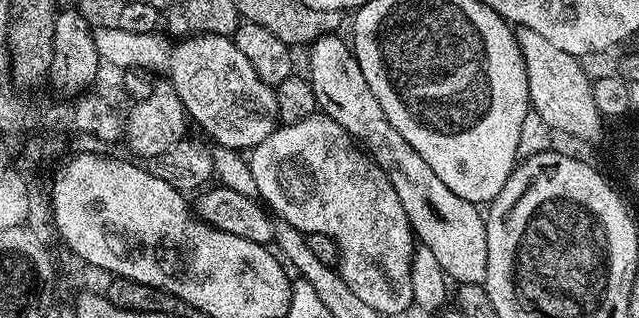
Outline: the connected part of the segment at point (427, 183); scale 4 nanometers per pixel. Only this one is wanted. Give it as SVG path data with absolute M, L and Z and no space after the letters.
M335 32L325 34L309 46L311 55L307 58L305 74L315 93L316 107L328 118L337 120L337 124L341 124L341 128L345 128L387 173L393 192L397 192L397 200L401 200L401 208L405 208L411 233L433 252L444 275L455 284L482 283L487 277L487 224L480 207L469 200L461 200L457 192L449 192L449 188L437 180L433 168L429 168L407 143L405 136L389 124L385 112L381 112L381 104L377 104L377 96L369 92L369 84L365 84L365 76L361 76L352 47L348 43L346 46L339 36Z

